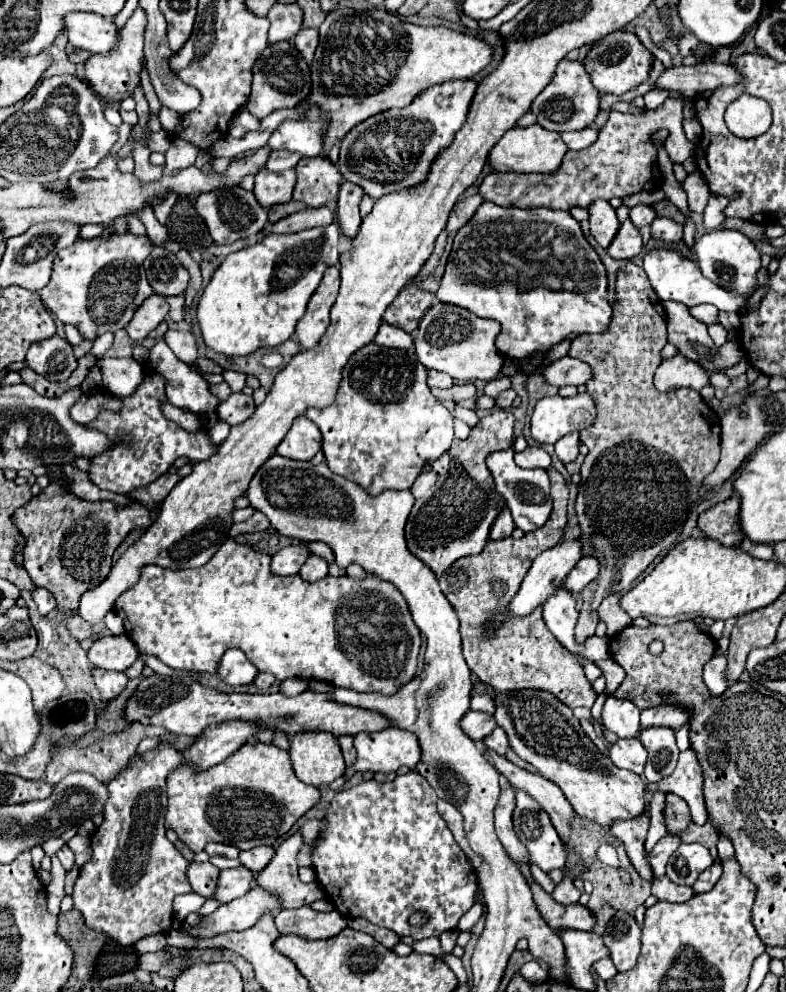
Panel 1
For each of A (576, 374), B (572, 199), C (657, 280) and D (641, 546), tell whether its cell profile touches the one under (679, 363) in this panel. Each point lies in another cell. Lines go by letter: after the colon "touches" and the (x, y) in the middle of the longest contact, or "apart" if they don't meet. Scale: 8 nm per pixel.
A: apart
B: apart
C: apart
D: touches (669, 390)

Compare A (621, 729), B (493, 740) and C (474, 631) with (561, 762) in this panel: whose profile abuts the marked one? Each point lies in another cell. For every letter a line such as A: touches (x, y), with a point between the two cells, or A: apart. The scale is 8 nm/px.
A: apart
B: touches (505, 733)
C: touches (538, 689)

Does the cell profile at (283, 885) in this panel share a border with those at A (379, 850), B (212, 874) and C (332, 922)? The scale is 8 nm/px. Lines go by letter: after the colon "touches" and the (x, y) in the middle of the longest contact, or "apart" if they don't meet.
A: touches (322, 887)
B: apart
C: touches (296, 907)

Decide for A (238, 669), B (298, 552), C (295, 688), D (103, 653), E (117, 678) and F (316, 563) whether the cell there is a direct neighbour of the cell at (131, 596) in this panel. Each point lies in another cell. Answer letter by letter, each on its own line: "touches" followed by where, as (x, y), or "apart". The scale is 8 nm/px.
A: touches (242, 654)
B: touches (276, 573)
C: touches (296, 678)
D: touches (133, 641)
E: apart
F: touches (311, 581)

